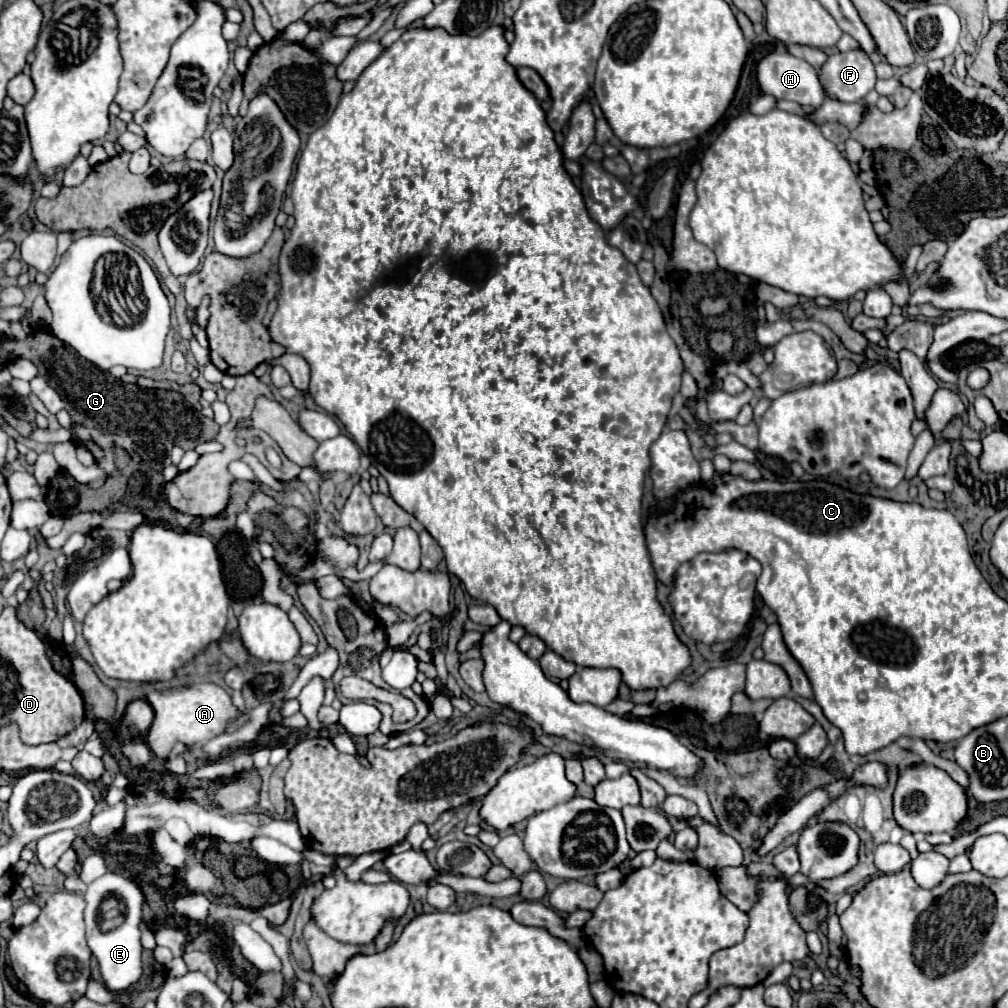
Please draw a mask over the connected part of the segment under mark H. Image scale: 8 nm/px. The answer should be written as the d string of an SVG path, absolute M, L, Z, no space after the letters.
M771 52L769 56L765 56L757 66L757 80L765 94L771 94L779 100L793 100L809 110L819 108L827 100L827 92L823 92L823 84L819 82L817 70L809 62L795 58L789 52Z

